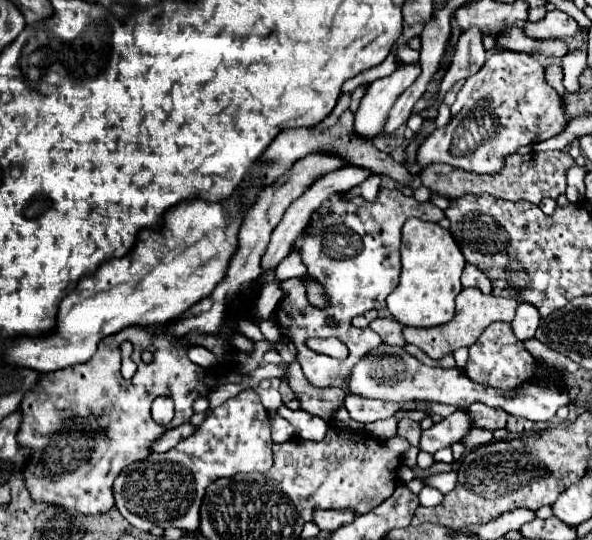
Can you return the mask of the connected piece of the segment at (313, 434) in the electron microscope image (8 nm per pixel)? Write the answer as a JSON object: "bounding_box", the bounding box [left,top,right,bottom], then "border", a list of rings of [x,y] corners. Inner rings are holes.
{"bounding_box":[268,405,328,441],"border":[[[280,405],[278,409],[274,409],[274,411],[268,411],[272,417],[284,417],[284,419],[288,419],[290,423],[292,423],[292,427],[296,429],[296,435],[298,437],[302,437],[302,439],[308,439],[308,441],[322,441],[324,437],[326,437],[326,433],[328,433],[328,423],[322,419],[322,417],[318,417],[318,415],[310,415],[310,413],[306,413],[306,411],[302,411],[302,409],[298,409],[298,411],[292,411],[292,409],[288,409],[286,405]]]}

